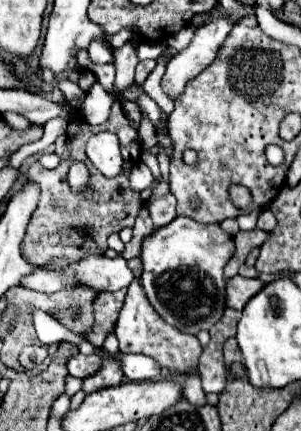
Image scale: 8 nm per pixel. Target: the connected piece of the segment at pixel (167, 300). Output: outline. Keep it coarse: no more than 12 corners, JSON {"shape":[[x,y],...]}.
{"shape":[[175,217],[143,241],[141,285],[175,329],[227,309],[235,243]]}

